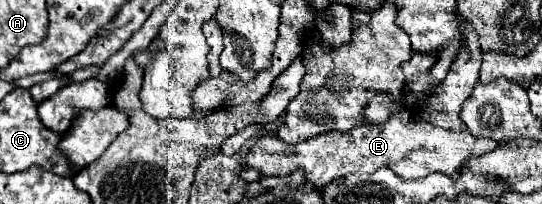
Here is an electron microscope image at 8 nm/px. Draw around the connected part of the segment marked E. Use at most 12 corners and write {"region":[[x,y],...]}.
{"region":[[402,110],[384,124],[296,146],[262,136],[246,156],[266,176],[302,170],[322,188],[390,168],[404,180],[462,174],[500,146]]}

